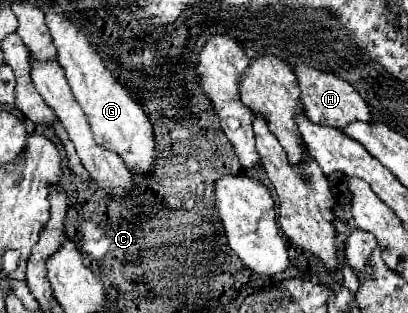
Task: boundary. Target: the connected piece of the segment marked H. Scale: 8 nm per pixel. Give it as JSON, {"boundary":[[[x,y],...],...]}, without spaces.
{"boundary":[[[296,66],[294,68],[296,76],[298,76],[298,84],[300,84],[300,100],[306,108],[306,116],[310,118],[310,122],[314,124],[322,124],[322,126],[332,126],[338,130],[344,130],[348,124],[352,122],[372,122],[370,116],[370,108],[368,104],[360,98],[360,94],[342,78],[330,74],[330,72],[320,72],[314,70],[310,66]]]}

